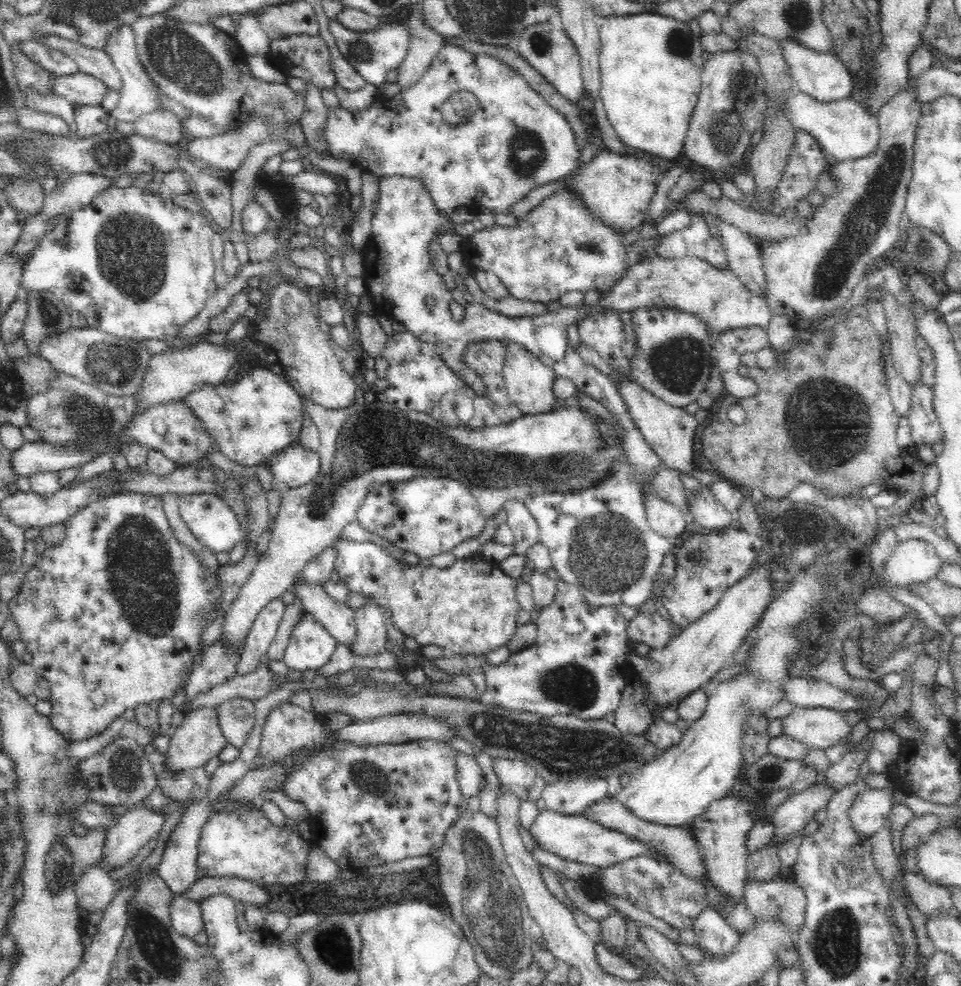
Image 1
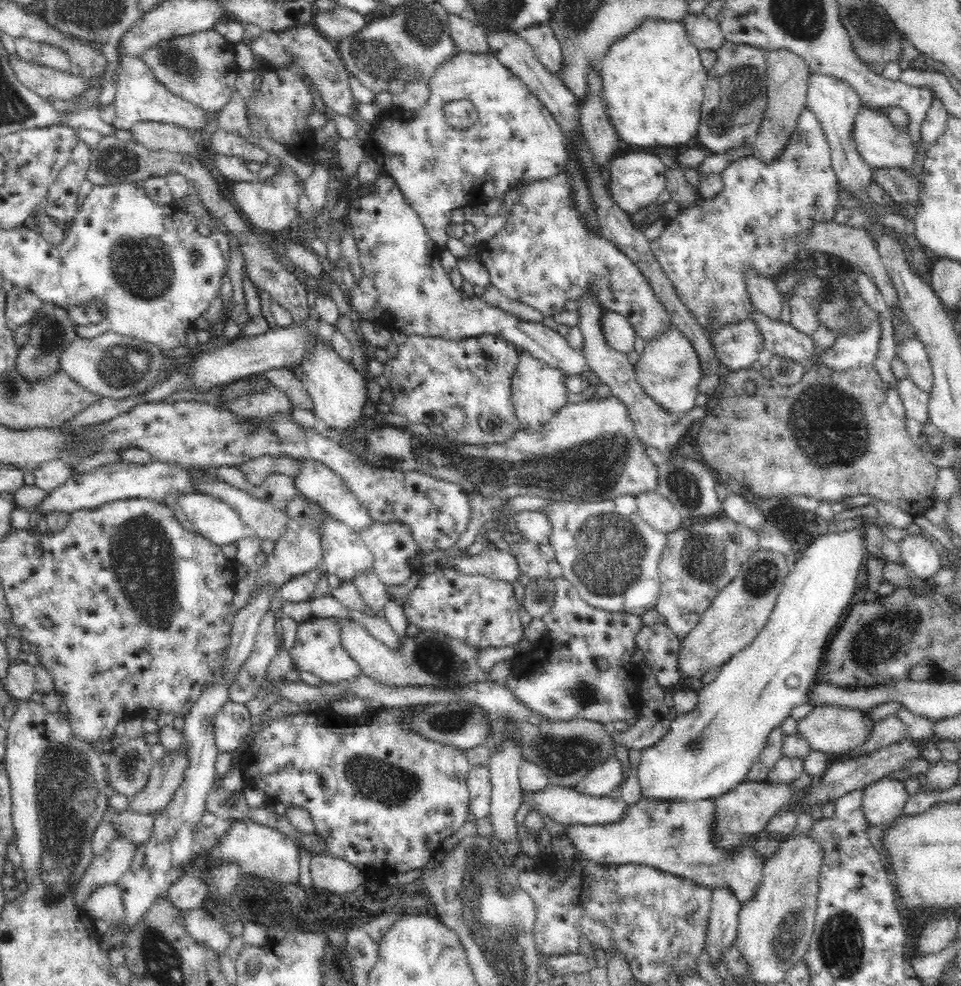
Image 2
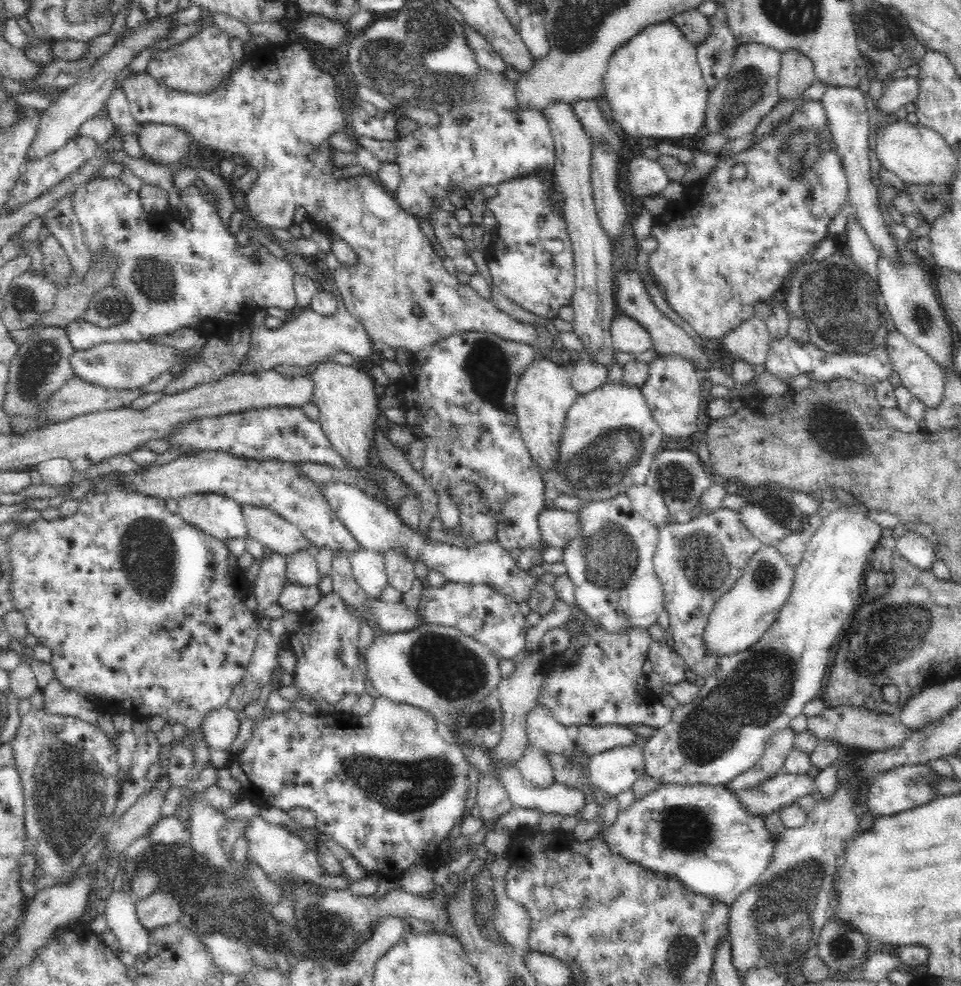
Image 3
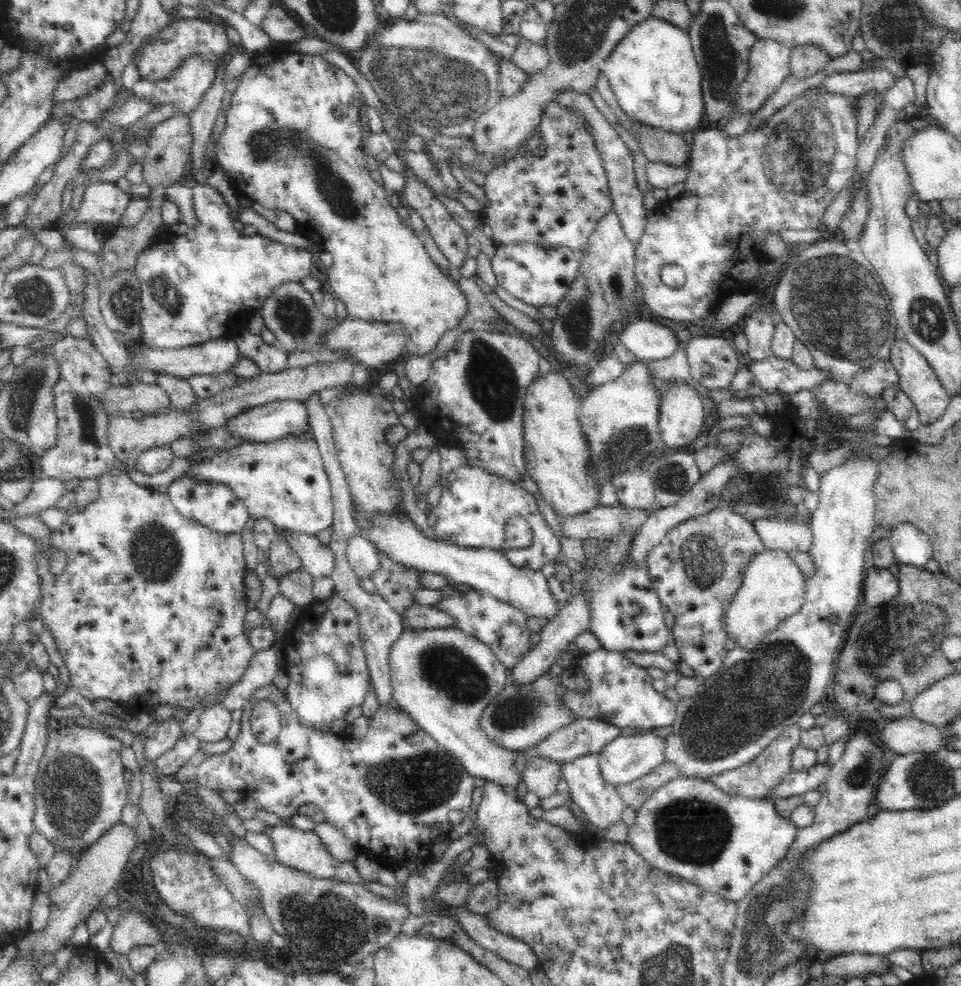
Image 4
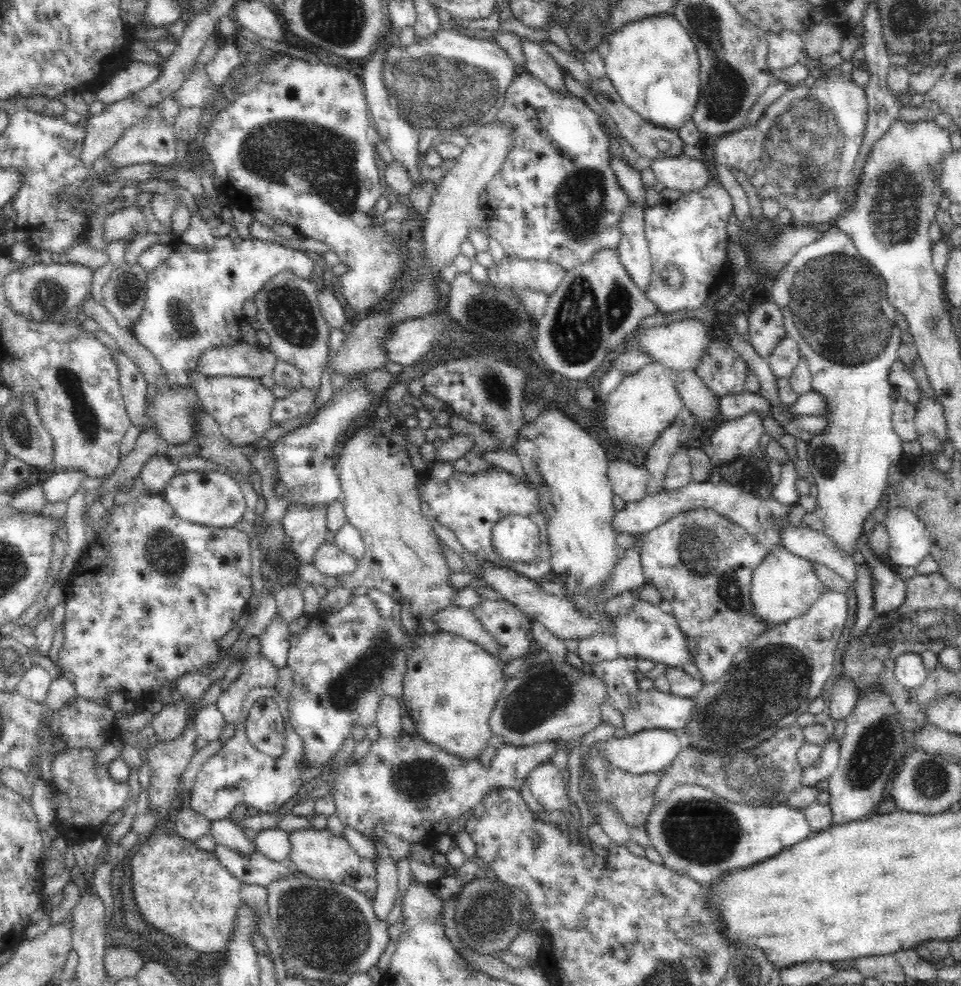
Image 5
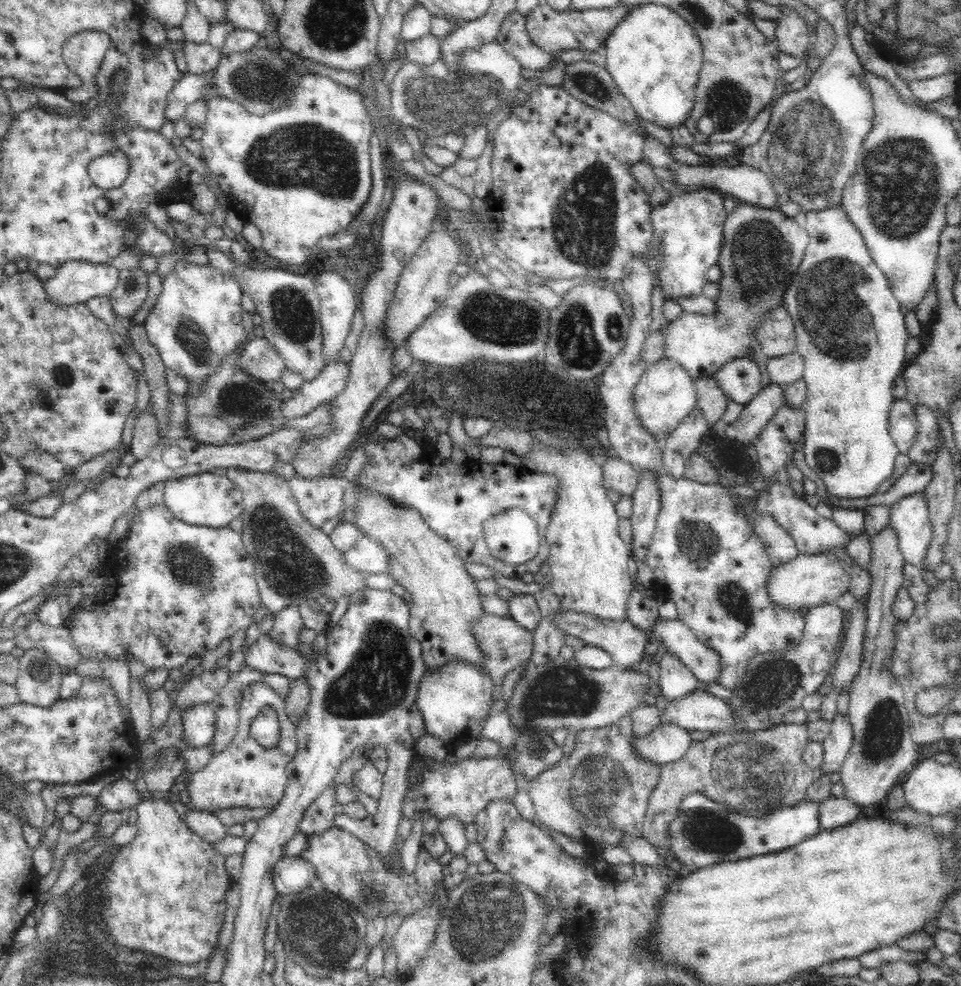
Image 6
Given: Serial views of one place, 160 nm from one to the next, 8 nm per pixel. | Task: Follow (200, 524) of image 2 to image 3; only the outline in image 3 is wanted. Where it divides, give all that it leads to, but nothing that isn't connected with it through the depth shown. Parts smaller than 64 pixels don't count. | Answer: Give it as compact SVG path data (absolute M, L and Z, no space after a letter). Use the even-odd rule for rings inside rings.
M188 494L178 501L178 515L190 526L225 542L247 535L240 504L222 494Z

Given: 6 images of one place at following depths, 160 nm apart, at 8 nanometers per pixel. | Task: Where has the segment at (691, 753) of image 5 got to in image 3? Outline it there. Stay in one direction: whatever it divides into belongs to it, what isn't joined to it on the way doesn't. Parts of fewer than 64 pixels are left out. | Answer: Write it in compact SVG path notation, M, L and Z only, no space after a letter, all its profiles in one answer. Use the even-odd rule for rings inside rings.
M790 728L779 730L774 733L760 760L751 766L745 773L740 773L727 788L733 792L734 789L747 789L758 786L760 782L772 778L781 772L785 758L793 749L793 736L795 732Z

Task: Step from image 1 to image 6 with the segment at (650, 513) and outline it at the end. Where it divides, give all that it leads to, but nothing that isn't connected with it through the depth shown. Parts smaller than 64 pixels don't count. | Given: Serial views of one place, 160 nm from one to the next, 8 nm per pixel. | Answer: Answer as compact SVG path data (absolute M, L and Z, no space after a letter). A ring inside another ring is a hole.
M615 455L610 456L603 460L602 470L606 488L616 490L620 495L632 497L637 488L640 474L628 461Z

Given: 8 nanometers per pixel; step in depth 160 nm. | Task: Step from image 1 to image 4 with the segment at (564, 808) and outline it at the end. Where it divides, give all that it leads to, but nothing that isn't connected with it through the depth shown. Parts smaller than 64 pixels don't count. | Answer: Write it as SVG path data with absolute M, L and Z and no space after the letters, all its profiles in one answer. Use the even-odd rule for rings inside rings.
M652 729L644 734L620 735L597 754L602 778L615 787L622 784L627 786L630 782L646 776L655 766L662 763L662 749L663 738Z

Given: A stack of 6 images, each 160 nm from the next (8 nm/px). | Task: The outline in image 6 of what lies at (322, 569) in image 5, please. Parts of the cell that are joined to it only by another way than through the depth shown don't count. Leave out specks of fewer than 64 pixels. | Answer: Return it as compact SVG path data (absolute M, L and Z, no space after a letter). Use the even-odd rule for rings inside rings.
M360 534L356 544L341 554L344 564L367 575L385 572L387 558L384 549L371 538Z

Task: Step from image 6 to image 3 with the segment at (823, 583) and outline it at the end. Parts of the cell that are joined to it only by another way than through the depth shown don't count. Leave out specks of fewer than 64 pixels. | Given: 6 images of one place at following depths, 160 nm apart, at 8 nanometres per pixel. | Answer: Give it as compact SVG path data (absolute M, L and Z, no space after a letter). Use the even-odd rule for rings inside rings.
M762 545L744 567L742 576L716 601L708 613L702 633L702 647L706 656L725 657L754 646L766 629L776 620L779 610L790 594L794 569L774 548Z

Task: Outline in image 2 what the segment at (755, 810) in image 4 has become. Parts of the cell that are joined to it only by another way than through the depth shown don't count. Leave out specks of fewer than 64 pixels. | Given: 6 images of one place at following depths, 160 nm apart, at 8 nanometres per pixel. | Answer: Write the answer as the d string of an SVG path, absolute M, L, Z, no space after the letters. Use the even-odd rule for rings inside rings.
M713 799L698 802L665 802L639 800L628 806L622 820L604 825L558 825L552 833L566 838L576 855L592 865L637 863L663 872L690 878L710 890L730 886L739 902L748 905L757 896L763 878L764 861L758 859L752 846L735 854L720 853L712 845Z

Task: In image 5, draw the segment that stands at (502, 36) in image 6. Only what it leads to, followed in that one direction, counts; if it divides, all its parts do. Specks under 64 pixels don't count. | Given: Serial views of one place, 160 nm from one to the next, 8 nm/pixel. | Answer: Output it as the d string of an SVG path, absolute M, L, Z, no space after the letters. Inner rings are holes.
M521 38L521 47L526 57L527 70L544 82L552 92L568 96L568 86L555 59L540 44L528 38Z

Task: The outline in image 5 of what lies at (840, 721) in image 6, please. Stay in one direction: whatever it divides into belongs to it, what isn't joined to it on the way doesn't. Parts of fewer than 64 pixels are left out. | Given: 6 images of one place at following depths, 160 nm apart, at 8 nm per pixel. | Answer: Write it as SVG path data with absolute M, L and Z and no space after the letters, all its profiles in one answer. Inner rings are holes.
M834 737L826 741L823 744L820 758L812 766L803 769L798 785L802 787L816 787L818 782L826 780L837 767L839 761L839 744L840 742L834 739Z

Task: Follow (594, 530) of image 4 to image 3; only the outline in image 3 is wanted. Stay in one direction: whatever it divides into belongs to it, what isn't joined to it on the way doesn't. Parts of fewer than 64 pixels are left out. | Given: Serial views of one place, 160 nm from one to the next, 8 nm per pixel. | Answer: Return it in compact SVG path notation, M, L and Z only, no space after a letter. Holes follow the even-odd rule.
M544 508L538 514L537 527L549 547L562 548L577 531L576 512Z

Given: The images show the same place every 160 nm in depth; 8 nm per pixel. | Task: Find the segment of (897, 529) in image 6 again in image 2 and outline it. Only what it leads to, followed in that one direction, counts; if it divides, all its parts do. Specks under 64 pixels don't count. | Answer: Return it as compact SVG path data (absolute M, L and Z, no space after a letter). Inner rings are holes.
M907 535L898 542L901 562L913 579L929 579L940 569L940 547L923 535Z

